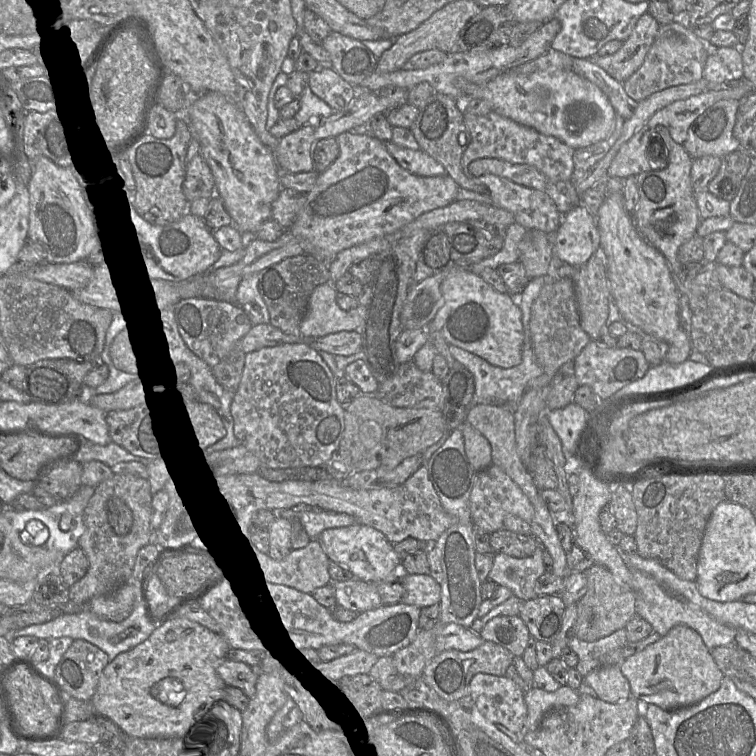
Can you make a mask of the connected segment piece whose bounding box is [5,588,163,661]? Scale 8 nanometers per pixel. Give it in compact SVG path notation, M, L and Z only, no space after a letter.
M136 588L136 601L133 612L122 622L102 620L89 609L85 608L83 611L76 614L65 614L49 622L9 631L5 637L10 641L20 636L34 636L38 639L47 640L60 637L70 637L73 640L86 640L103 650L108 655L109 660L112 661L120 653L129 651L148 639L157 626L161 624L163 623L158 623L151 618L147 605L138 597Z

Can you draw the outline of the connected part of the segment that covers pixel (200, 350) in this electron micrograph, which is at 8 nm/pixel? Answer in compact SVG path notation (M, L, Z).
M205 298L182 299L174 304L175 320L180 335L190 350L210 367L217 382L227 391L235 394L241 381L246 354L239 349L239 341L253 327L245 311L235 302L217 301Z

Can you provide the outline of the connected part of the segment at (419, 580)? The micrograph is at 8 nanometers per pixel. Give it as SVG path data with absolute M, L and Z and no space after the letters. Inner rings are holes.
M430 574L404 575L401 578L404 595L401 602L416 606L419 609L439 605L441 600L441 585Z

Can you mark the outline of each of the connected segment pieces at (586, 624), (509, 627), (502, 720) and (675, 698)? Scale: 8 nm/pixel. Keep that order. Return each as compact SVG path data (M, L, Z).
M593 565L587 570L586 576L588 590L578 602L575 636L581 640L593 642L626 627L636 614L636 593L603 566Z
M519 615L496 616L485 624L479 635L484 641L499 644L521 657L531 636Z
M486 673L474 675L469 684L469 697L476 704L482 715L494 724L503 724L516 734L524 733L527 718L525 692L509 677Z
M679 624L674 626L665 636L663 636L660 640L656 641L653 644L650 644L647 646L644 650L635 653L634 655L626 658L621 664L620 664L621 671L623 675L629 680L630 683L630 688L631 688L631 693L632 696L634 696L636 699L638 699L641 704L642 704L642 710L643 710L643 705L649 705L649 704L654 704L659 706L660 708L664 710L676 710L684 707L688 707L691 705L694 705L710 694L716 692L723 681L724 674L720 670L720 668L717 666L715 663L712 655L711 655L711 650L705 645L701 635L692 629L691 627L685 625L685 624Z

